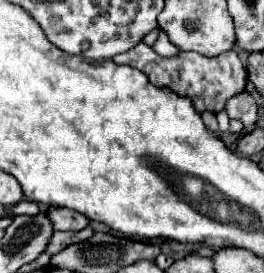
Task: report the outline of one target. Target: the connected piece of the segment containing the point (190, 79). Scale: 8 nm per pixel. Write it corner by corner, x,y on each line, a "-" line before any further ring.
140,43
140,45
132,47
128,53
116,55
114,63
136,67
148,75
150,83
170,87
170,89
174,89
174,93
190,97
198,113
222,111
230,97
242,93
246,89
246,81
248,81
246,67
234,49
224,51
216,57
204,57
200,53
194,53
194,51
178,53
174,57
160,57
152,47
148,47
146,43

